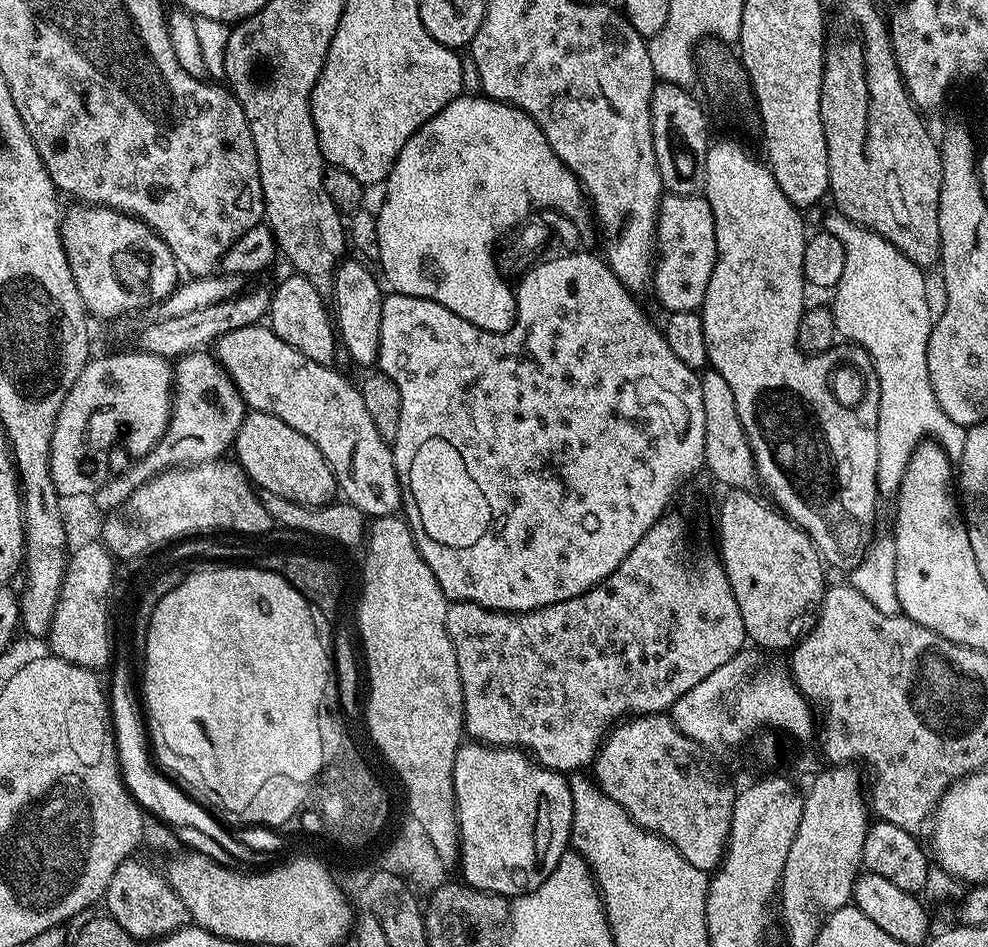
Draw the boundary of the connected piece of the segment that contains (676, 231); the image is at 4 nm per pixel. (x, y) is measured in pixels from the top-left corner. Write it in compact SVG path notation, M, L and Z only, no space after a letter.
M668 194L661 199L656 221L656 242L663 246L654 264L651 287L668 312L695 312L706 298L708 283L716 265L714 214L703 195L678 196Z

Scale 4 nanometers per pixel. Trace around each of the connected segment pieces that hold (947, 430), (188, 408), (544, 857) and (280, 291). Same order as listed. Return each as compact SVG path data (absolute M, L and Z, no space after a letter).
M839 214L826 217L822 228L839 238L846 249L846 267L835 286L836 297L830 301L836 331L867 352L880 379L876 487L881 493L899 493L912 453L922 442L931 438L952 462L959 461L966 446L966 429L946 418L946 410L938 406L930 386L928 343L934 308L932 312L928 305L925 273L890 242Z
M191 351L179 357L174 364L174 403L171 420L168 424L167 439L181 436L196 436L196 448L200 448L200 456L210 456L213 460L221 459L224 452L233 447L236 431L246 415L244 399L227 372L207 351Z
M475 742L461 743L458 754L454 758L454 774L452 775L452 785L456 795L456 822L460 827L460 852L458 855L458 868L464 871L463 883L471 888L477 888L483 892L494 892L498 896L505 898L515 898L524 896L532 892L558 866L558 862L564 857L564 853L569 851L572 839L572 795L568 785L568 776L562 772L556 772L553 768L544 768L531 759L524 750L517 750L512 746L481 746Z
M291 275L280 285L275 285L271 307L266 315L267 323L275 336L294 346L294 350L306 354L306 358L319 364L331 365L336 356L336 348L338 352L338 333L326 297L305 276Z

